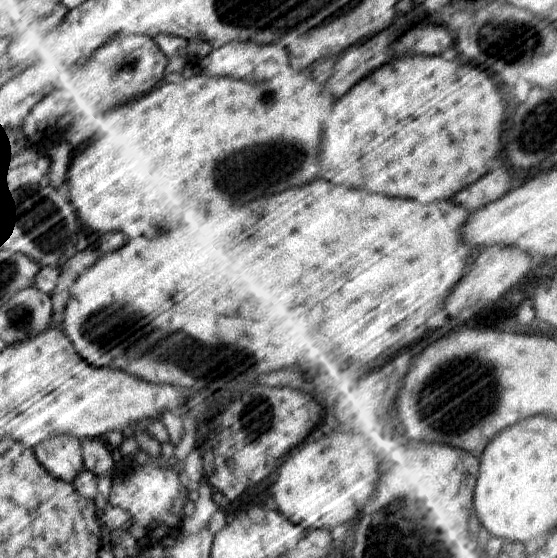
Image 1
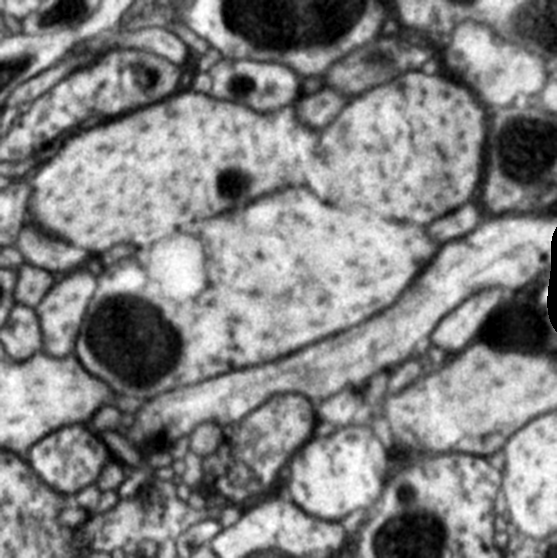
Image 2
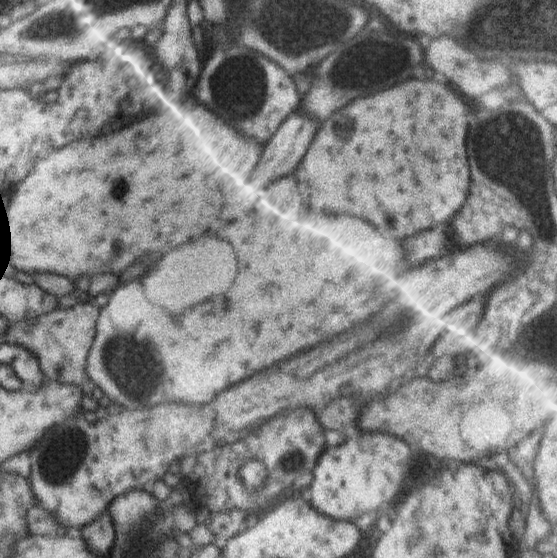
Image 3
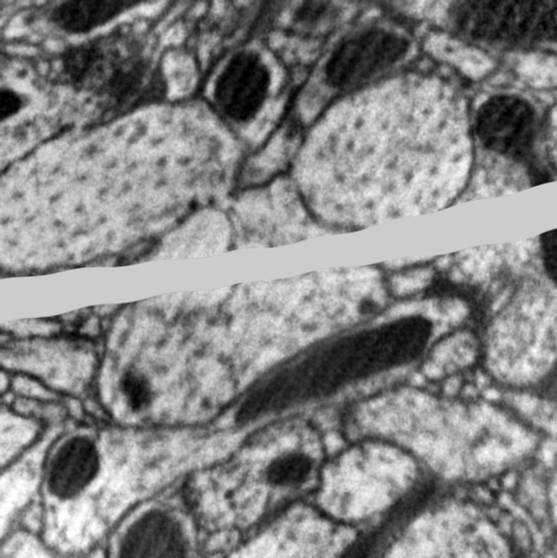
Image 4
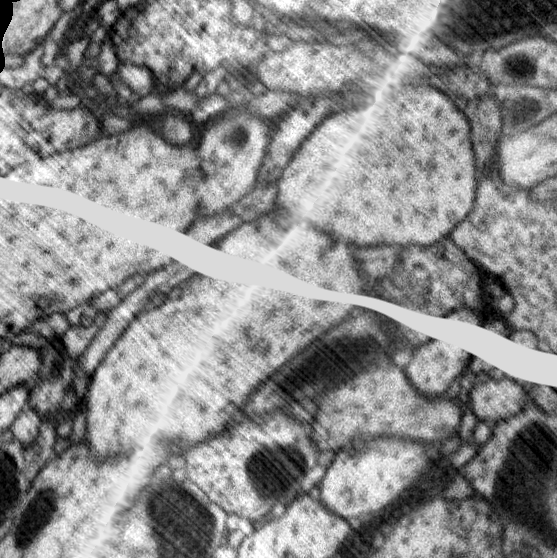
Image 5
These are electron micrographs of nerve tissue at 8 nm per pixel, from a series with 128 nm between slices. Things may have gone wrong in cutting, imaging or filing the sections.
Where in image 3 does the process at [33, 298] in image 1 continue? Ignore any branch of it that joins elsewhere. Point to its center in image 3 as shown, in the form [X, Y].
[23, 362]

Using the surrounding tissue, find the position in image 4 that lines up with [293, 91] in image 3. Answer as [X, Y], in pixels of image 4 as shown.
[293, 77]

